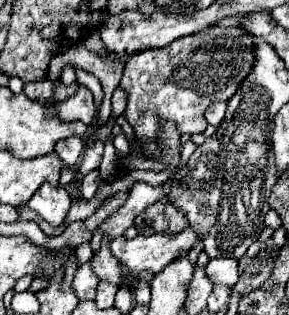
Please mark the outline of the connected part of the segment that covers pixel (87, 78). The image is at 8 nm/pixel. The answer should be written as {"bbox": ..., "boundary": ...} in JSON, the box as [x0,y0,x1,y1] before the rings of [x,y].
{"bbox":[75,68,104,110],"boundary":[[[75,68],[77,81],[81,84],[86,86],[93,94],[94,103],[96,105],[97,110],[99,109],[104,92],[102,90],[102,86],[99,80],[91,73],[86,73],[82,69]]]}

